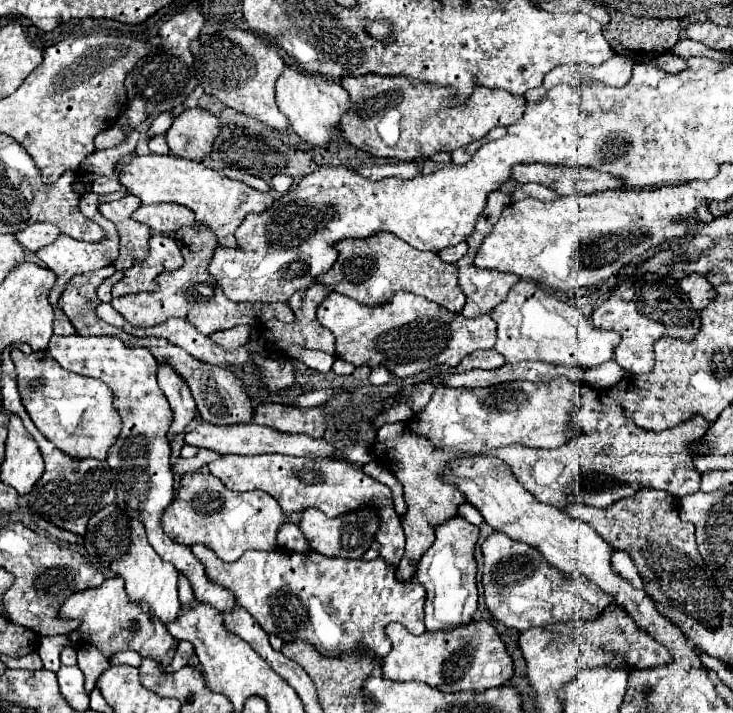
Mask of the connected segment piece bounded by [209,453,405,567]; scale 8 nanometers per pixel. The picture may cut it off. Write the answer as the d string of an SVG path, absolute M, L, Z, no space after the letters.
M221 455L217 461L209 465L209 471L223 481L225 487L231 491L253 491L261 489L269 493L285 513L293 511L305 511L309 507L321 509L329 517L337 517L341 513L359 509L361 505L375 503L379 507L381 515L381 527L377 531L377 541L381 543L379 555L393 567L399 565L403 557L405 547L405 535L399 521L399 515L395 515L391 491L387 485L371 479L369 475L363 475L359 469L347 465L345 461L311 461L303 457L289 457L289 455Z

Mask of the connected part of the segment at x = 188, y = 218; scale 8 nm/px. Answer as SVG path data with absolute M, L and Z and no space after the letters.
M157 203L157 205L141 205L135 215L135 221L149 225L157 233L173 233L183 225L195 221L191 209L175 203Z

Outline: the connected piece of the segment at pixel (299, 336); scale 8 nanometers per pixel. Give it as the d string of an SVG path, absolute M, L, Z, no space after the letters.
M315 283L313 287L295 293L295 295L289 299L289 307L291 307L291 311L295 313L295 321L293 321L293 323L283 323L283 321L275 321L275 319L267 321L267 323L263 325L263 335L265 335L265 339L277 343L279 347L283 347L283 343L295 343L295 345L303 345L303 347L307 347L307 349L317 349L317 351L325 351L327 354L334 355L335 337L333 333L331 333L329 329L325 329L325 327L317 321L317 317L315 317L317 307L325 301L327 295L329 295L329 289L327 289L325 285L321 285L321 283Z

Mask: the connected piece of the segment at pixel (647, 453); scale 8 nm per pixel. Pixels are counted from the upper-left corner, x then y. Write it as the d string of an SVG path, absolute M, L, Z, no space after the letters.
M579 385L577 403L571 415L571 439L557 449L529 449L509 445L479 453L481 457L497 457L505 461L515 479L537 497L537 501L563 509L569 503L585 501L593 507L607 507L643 487L663 489L675 497L699 491L701 475L691 461L691 443L709 429L703 417L693 417L673 429L655 433L637 427L623 417L623 409L605 391Z

